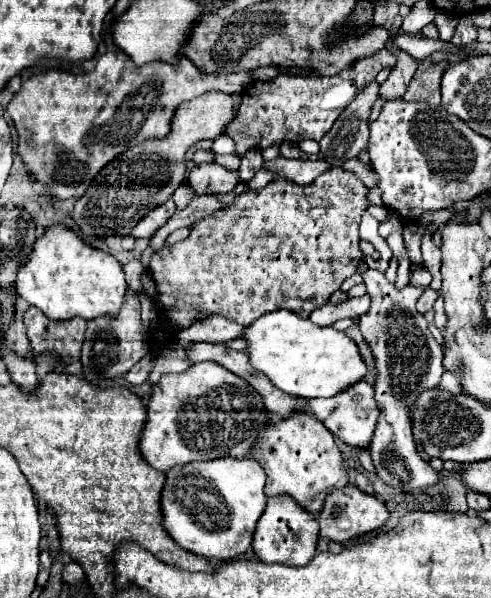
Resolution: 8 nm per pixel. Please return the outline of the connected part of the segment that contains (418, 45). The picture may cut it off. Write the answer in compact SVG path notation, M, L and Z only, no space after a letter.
M401 34L395 36L395 42L397 42L397 46L399 46L401 50L405 50L407 54L411 54L411 56L417 58L417 60L423 60L425 56L429 56L429 54L433 54L433 52L445 48L445 42L443 42L443 40L429 40L429 38L419 40L419 38L401 36Z

